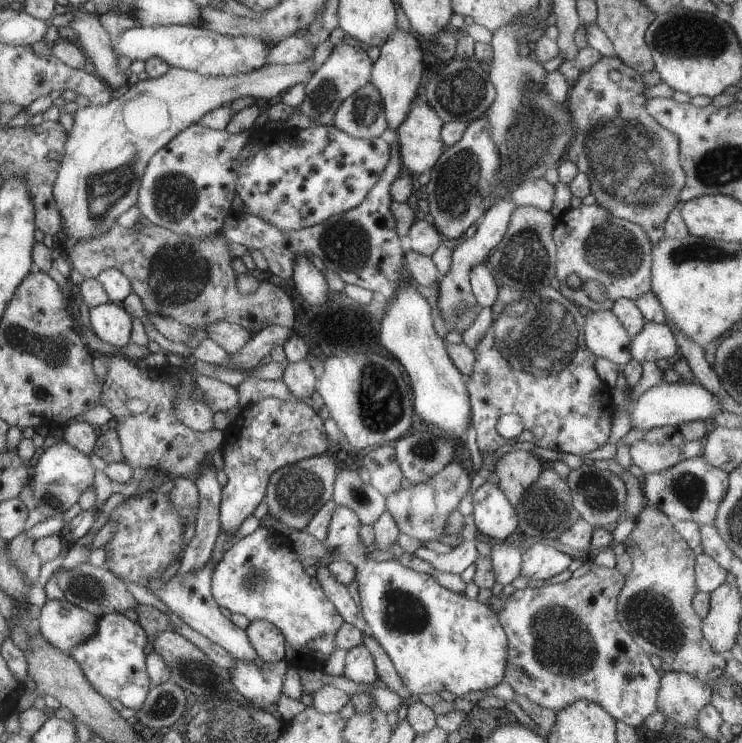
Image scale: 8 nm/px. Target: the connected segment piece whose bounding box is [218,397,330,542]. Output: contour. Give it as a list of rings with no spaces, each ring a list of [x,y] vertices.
[[[266,397],[250,406],[239,408],[222,430],[222,434],[223,443],[219,450],[223,456],[222,470],[227,476],[227,484],[221,490],[218,522],[220,531],[226,535],[225,542],[235,535],[237,528],[253,513],[264,497],[268,479],[273,472],[299,460],[323,455],[330,446],[324,432],[323,421],[317,412],[306,406],[303,401],[289,401],[276,397]]]

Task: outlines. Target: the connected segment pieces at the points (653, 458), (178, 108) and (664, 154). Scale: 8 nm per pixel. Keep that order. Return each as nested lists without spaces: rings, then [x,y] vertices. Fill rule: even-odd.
[[[643,440],[628,446],[632,464],[639,467],[644,474],[660,472],[678,464],[682,461],[680,450],[681,447],[648,444]]]
[[[311,56],[289,65],[266,64],[252,72],[229,77],[203,77],[197,72],[170,67],[158,78],[138,81],[125,94],[113,98],[108,104],[90,104],[85,108],[78,108],[72,114],[73,127],[64,145],[64,154],[52,191],[68,242],[105,233],[115,225],[115,220],[123,212],[136,205],[140,181],[151,156],[175,134],[198,122],[208,111],[230,104],[237,96],[250,96],[259,103],[277,100],[277,95],[297,84],[306,83],[313,76],[313,63]]]
[[[615,56],[601,57],[593,67],[583,70],[568,93],[567,106],[576,134],[563,157],[589,178],[590,194],[595,197],[598,206],[610,216],[641,226],[653,244],[665,237],[665,218],[671,209],[679,207],[676,197],[685,182],[684,172],[678,164],[677,138],[644,110],[644,89],[640,75]]]

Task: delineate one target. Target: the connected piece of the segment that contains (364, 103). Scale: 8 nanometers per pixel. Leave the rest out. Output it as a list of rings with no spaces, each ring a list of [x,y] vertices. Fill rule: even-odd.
[[[367,82],[345,98],[333,116],[333,127],[357,139],[380,137],[387,131],[379,92]]]

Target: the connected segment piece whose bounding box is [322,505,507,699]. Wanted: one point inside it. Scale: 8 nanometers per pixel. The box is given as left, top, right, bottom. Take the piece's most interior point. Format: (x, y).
(436, 640)

